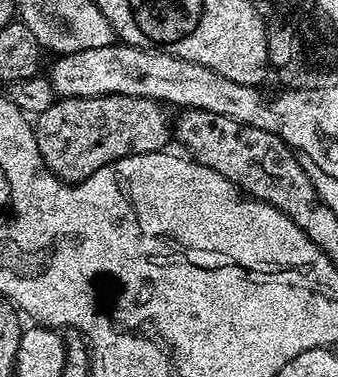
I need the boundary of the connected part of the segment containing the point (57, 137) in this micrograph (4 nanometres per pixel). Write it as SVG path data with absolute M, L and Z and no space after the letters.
M90 96L87 100L62 98L34 121L36 146L52 175L67 184L80 184L87 180L100 166L114 164L125 156L161 152L172 140L172 120L166 117L167 109L157 100L139 96Z

